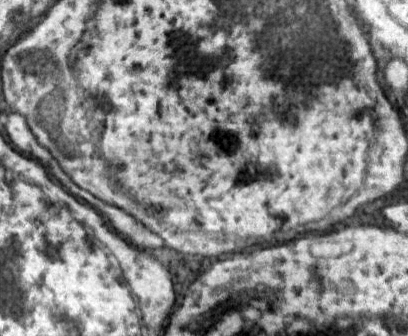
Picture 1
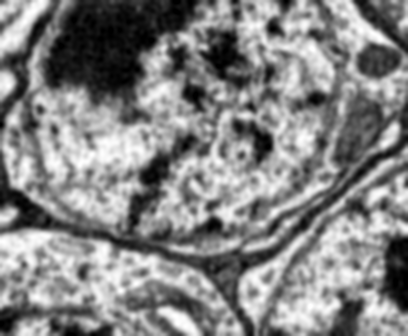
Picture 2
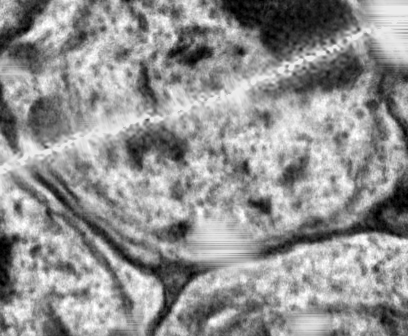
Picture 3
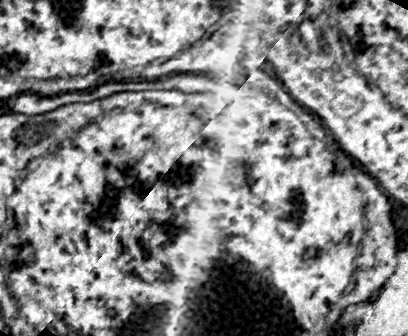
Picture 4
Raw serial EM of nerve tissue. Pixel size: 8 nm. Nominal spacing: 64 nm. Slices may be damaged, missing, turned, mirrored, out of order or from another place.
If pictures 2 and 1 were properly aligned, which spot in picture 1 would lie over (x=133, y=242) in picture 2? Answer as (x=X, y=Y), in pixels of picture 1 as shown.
(x=274, y=242)

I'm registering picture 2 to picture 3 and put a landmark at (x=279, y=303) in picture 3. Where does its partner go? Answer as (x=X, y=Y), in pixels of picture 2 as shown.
(x=121, y=300)

